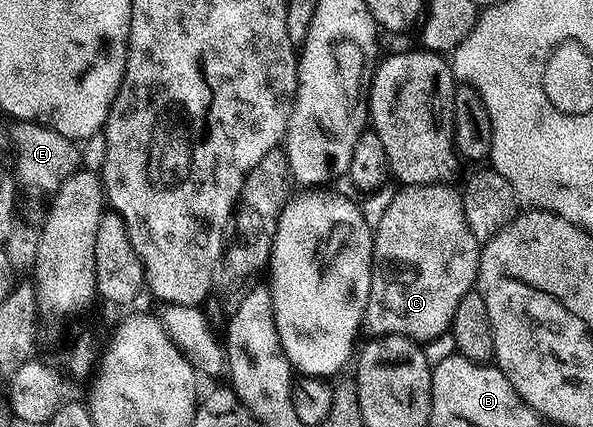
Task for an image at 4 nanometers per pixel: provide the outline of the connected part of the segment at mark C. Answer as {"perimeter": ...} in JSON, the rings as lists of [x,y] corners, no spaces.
{"perimeter":[[[448,183],[438,185],[405,185],[397,188],[392,194],[390,205],[386,207],[386,213],[382,221],[374,228],[372,239],[372,282],[370,283],[370,299],[364,308],[364,325],[372,337],[385,337],[386,335],[402,335],[417,343],[433,341],[438,335],[449,332],[454,319],[454,310],[458,307],[462,295],[473,292],[476,284],[476,272],[480,262],[481,242],[476,240],[474,231],[470,231],[470,223],[466,223],[466,211],[464,199],[459,192],[452,190]]]}

